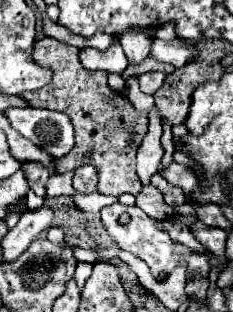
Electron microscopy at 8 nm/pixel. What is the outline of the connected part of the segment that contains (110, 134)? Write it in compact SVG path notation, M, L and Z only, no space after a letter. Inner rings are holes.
M52 37L40 39L36 43L36 51L32 53L32 57L36 63L50 67L54 71L54 77L40 91L26 91L22 93L22 97L30 101L30 107L46 107L46 109L64 111L70 115L74 133L76 133L76 145L66 157L56 159L56 169L60 173L66 173L84 163L90 163L90 165L96 165L100 171L98 193L114 195L114 197L122 193L138 195L138 191L142 189L142 183L136 177L136 149L148 131L148 115L136 113L130 101L126 101L120 93L108 87L106 71L84 69L78 55L80 55L78 47L72 47ZM88 151L92 151L92 157L90 161L84 161L84 155Z

